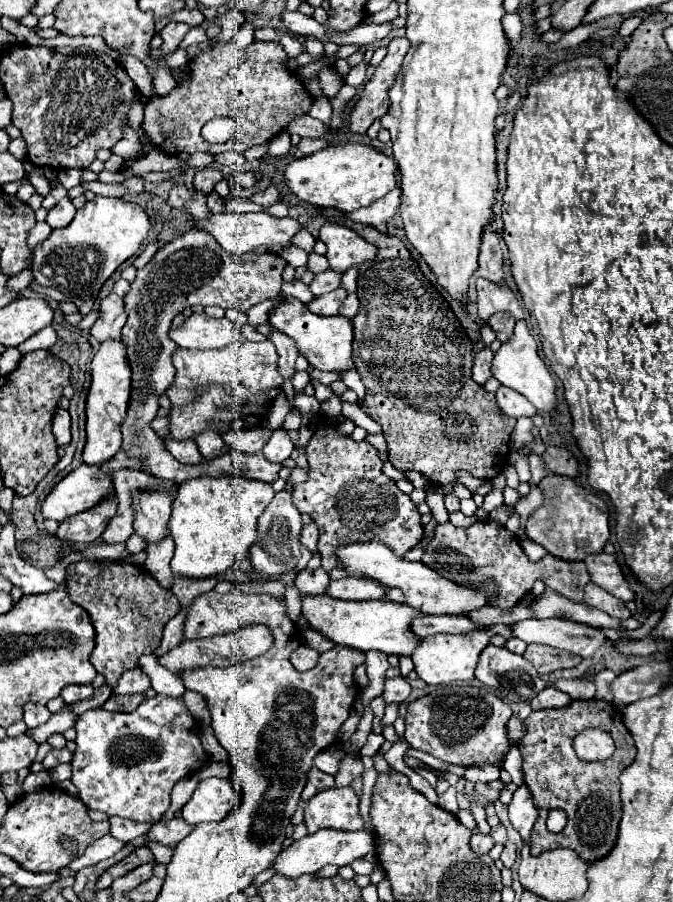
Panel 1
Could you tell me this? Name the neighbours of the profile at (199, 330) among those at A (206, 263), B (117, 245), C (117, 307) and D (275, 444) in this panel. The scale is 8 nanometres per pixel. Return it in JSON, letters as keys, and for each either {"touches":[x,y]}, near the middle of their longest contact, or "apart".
{"A":{"touches":[172,338]},"B":"apart","C":"apart","D":"apart"}

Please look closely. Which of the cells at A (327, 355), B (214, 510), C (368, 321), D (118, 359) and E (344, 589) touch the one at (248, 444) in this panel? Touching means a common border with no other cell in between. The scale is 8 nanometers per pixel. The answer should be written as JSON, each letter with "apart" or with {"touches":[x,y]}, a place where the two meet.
{"A":"apart","B":"apart","C":"apart","D":"apart","E":"apart"}

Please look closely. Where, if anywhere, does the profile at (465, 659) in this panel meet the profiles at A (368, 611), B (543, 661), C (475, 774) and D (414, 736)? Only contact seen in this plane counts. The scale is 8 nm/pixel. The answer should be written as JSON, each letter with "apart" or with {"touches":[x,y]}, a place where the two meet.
{"A":{"touches":[416,648]},"B":"apart","C":"apart","D":{"touches":[455,683]}}

